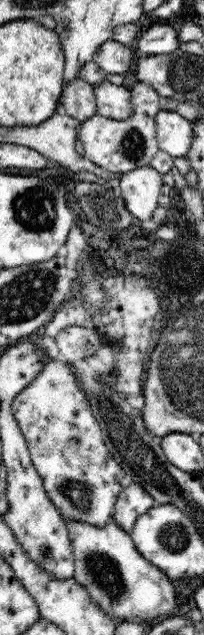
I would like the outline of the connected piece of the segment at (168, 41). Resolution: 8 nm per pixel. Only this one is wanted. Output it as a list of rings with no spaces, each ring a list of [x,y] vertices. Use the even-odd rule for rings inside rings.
[[[149,23],[142,28],[133,47],[140,55],[150,56],[174,52],[181,42],[175,25]]]

